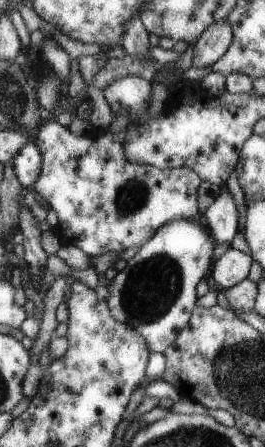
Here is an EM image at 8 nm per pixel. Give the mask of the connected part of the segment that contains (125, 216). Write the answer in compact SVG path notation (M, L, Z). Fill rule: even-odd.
M46 121L38 125L32 140L41 152L41 169L31 187L32 192L40 194L56 212L57 224L53 230L62 244L74 245L91 258L108 251L122 252L130 246L139 247L166 222L196 216L196 189L200 185L197 172L187 167L162 169L130 162L124 155L125 130L114 133L97 131L78 137L56 121Z

